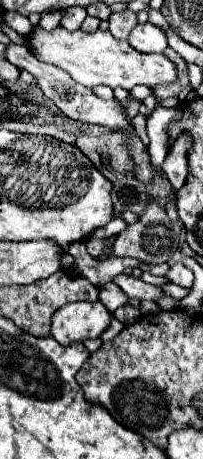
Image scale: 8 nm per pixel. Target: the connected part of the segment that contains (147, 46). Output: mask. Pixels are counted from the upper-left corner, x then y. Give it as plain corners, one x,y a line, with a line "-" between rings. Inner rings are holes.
151,22
137,24
127,40
135,50
139,52
163,52
167,48
167,36
159,26
153,26

